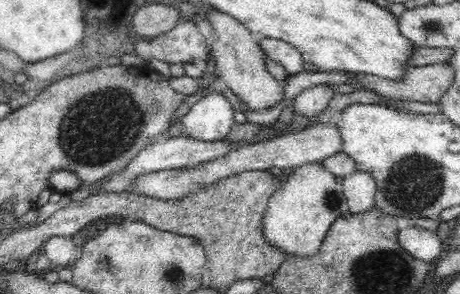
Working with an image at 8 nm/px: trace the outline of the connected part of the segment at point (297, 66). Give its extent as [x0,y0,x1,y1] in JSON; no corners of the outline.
[258,38,304,76]

